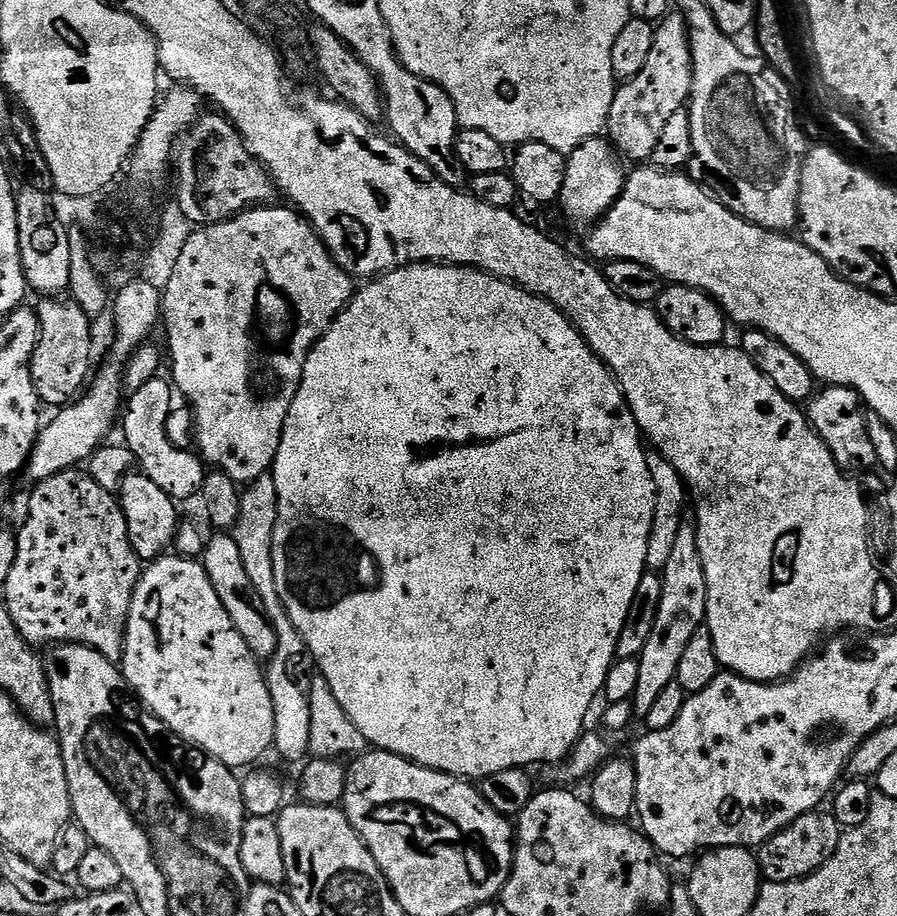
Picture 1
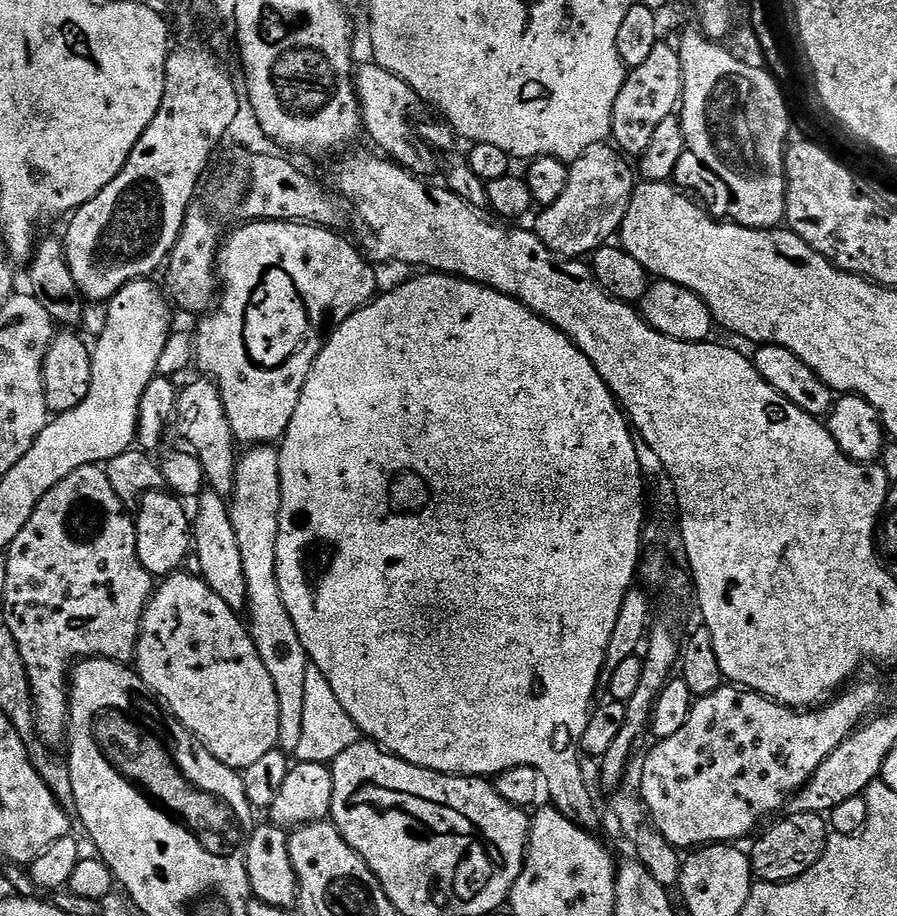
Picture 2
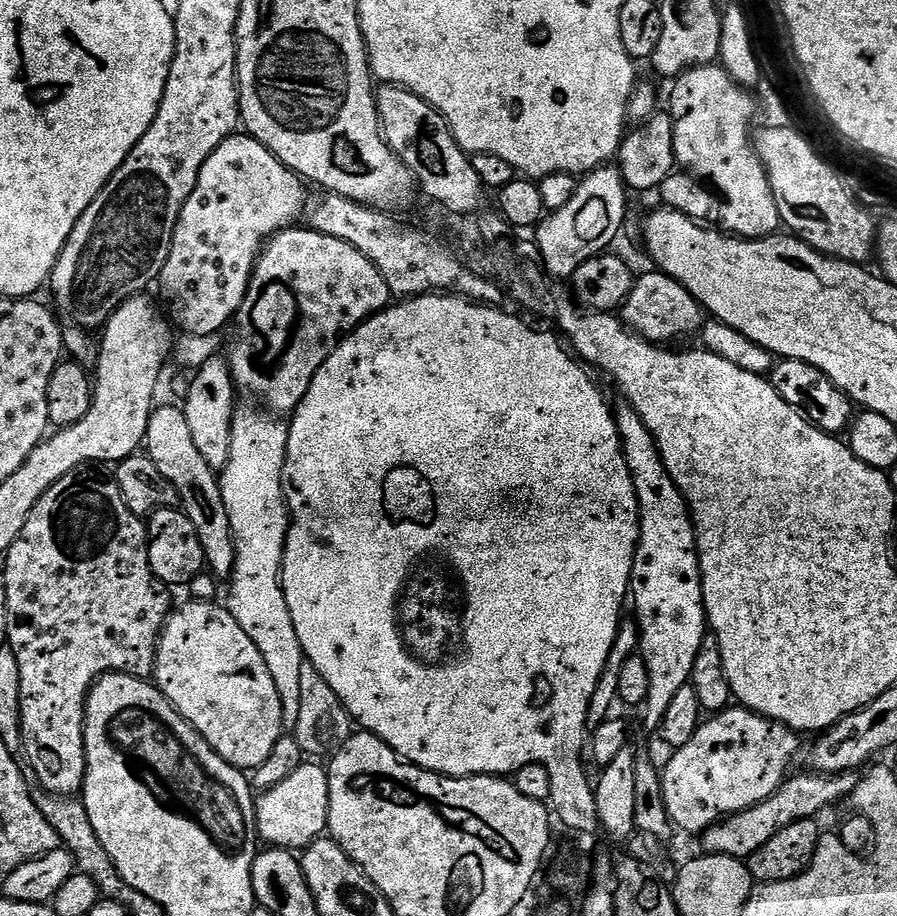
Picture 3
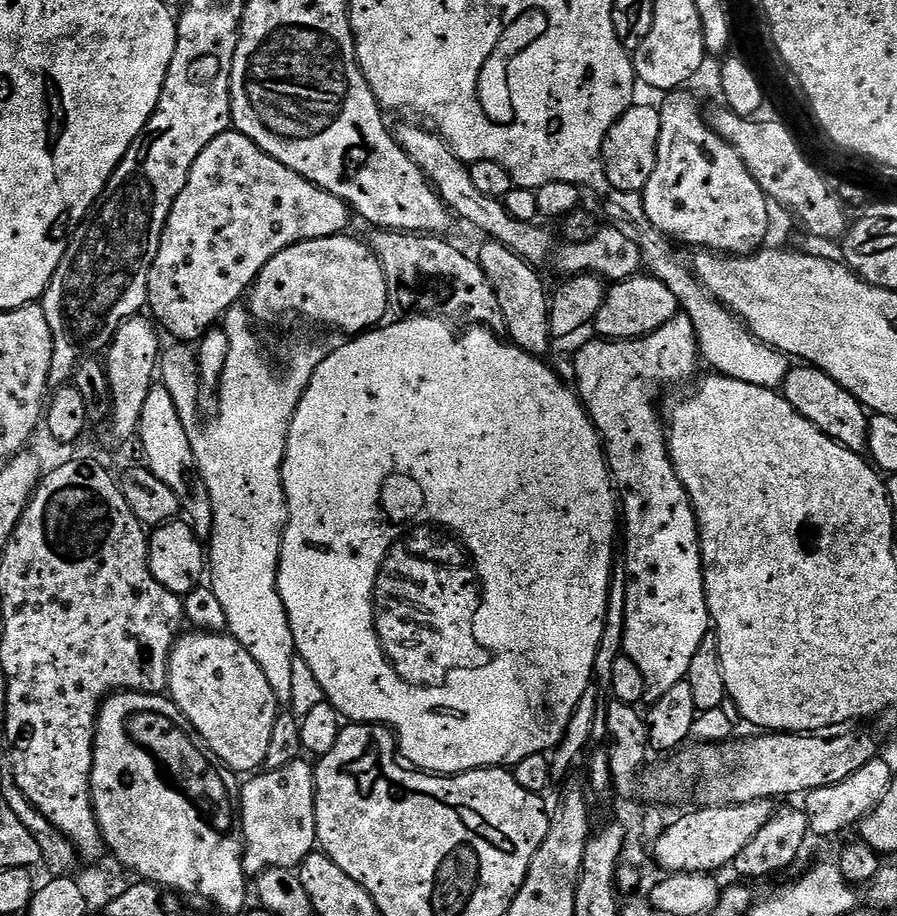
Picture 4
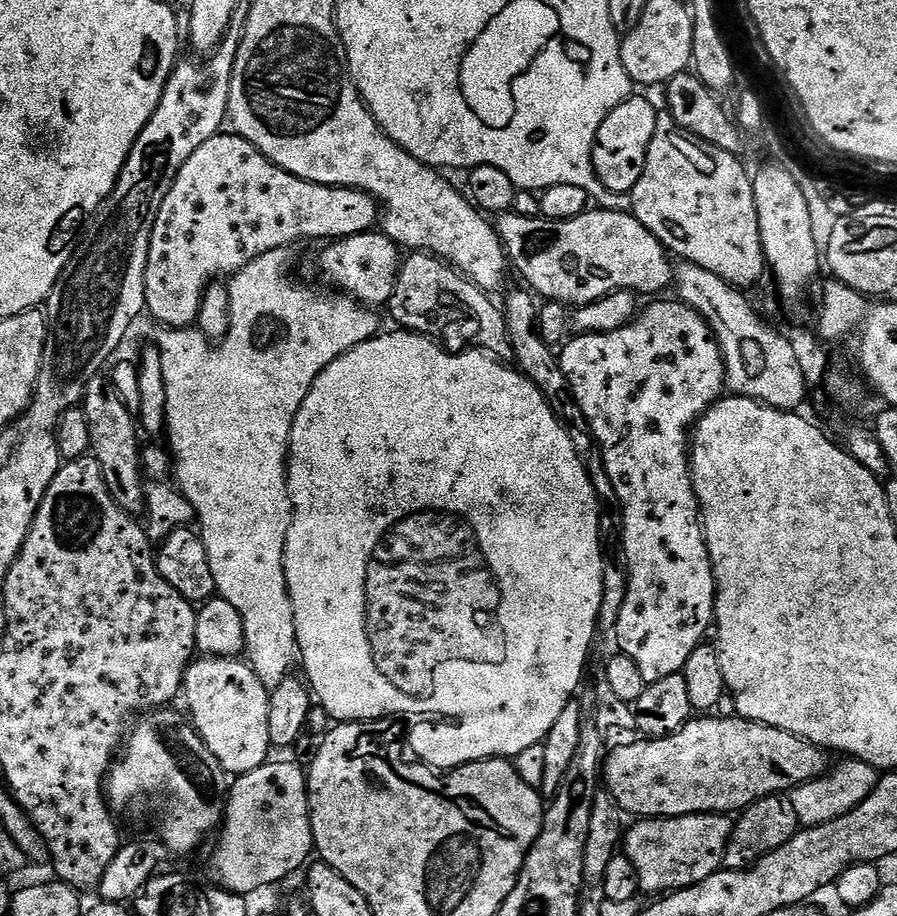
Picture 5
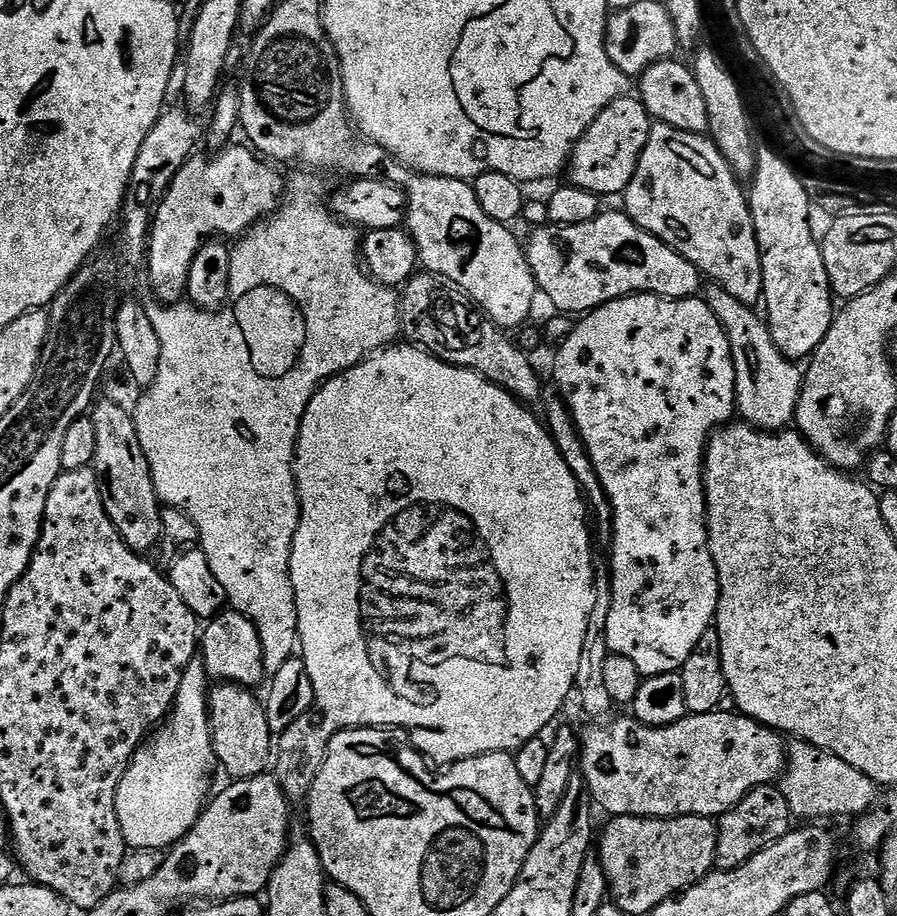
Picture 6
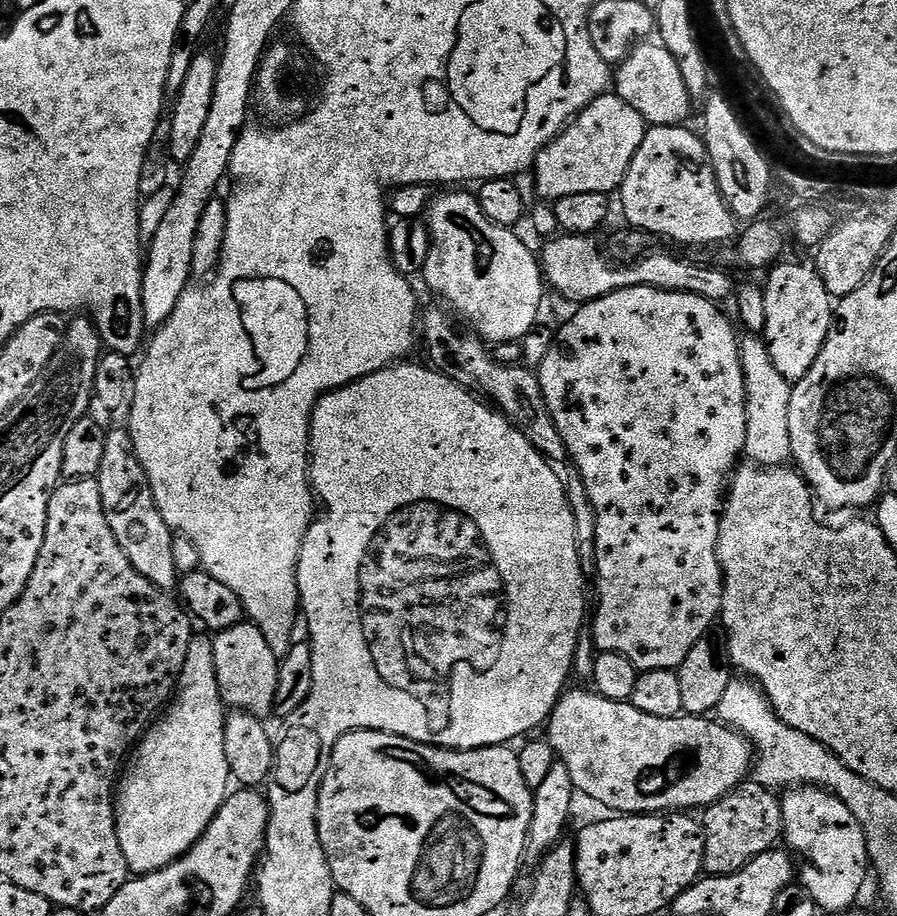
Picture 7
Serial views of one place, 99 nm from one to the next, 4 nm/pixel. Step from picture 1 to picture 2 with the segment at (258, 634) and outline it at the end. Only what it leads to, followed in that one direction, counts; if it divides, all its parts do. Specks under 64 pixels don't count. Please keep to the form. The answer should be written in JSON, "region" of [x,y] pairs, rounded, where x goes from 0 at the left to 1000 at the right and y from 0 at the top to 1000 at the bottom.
{"region":[[[227,535],[221,543],[223,556],[216,559],[216,604],[225,618],[223,632],[230,634],[234,644],[260,664],[265,670],[276,662],[274,622],[270,622],[270,599],[265,596],[265,583],[261,583],[261,570],[256,550],[242,537]]]}

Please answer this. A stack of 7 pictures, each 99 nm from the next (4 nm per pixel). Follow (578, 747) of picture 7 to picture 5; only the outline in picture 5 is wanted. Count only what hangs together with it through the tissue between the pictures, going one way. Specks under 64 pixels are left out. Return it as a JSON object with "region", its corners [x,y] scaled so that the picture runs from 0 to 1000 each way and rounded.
{"region":[[[815,781],[804,786],[773,784],[750,803],[709,806],[706,812],[696,810],[683,816],[674,824],[671,835],[672,859],[686,871],[689,881],[705,893],[768,891],[779,886],[821,889],[835,882],[842,873],[882,866],[884,860],[910,852],[924,842],[925,825],[920,818],[911,817],[902,808],[890,806],[876,797]]]}

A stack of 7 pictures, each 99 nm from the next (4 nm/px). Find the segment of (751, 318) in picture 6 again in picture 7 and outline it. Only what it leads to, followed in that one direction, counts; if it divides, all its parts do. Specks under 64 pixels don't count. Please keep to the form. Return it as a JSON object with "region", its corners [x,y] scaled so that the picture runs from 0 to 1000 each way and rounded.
{"region":[[[834,365],[825,371],[825,398],[832,430],[832,478],[828,497],[839,507],[868,511],[883,502],[881,487],[881,434],[884,420],[867,406],[858,382],[846,366]]]}

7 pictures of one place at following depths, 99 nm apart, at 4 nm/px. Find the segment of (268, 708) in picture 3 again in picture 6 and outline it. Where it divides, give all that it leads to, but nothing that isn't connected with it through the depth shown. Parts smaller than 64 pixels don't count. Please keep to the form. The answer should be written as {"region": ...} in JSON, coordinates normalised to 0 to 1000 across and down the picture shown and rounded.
{"region":[[[258,745],[241,750],[232,761],[232,776],[236,779],[236,809],[244,837],[251,838],[255,848],[264,852],[295,846],[305,830],[305,802],[291,761],[285,761],[284,754]]]}

